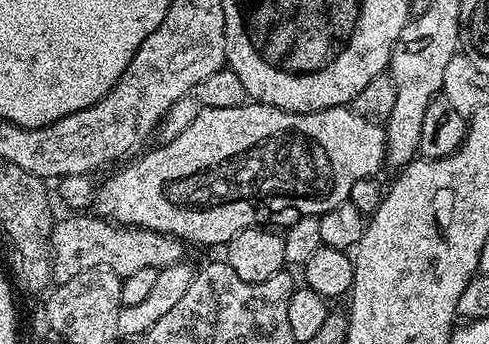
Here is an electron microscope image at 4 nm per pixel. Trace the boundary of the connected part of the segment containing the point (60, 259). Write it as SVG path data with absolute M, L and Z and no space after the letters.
M97 215L70 216L74 217L66 217L63 221L61 218L50 233L52 277L59 285L68 282L74 275L93 269L107 269L123 278L132 275L132 271L144 271L144 267L160 270L183 260L183 242L166 233L115 225Z

